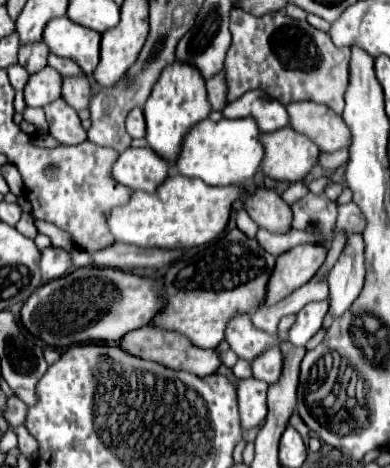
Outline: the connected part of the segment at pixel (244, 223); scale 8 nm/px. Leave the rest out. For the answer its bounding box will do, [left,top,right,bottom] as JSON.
[236,210,258,236]

